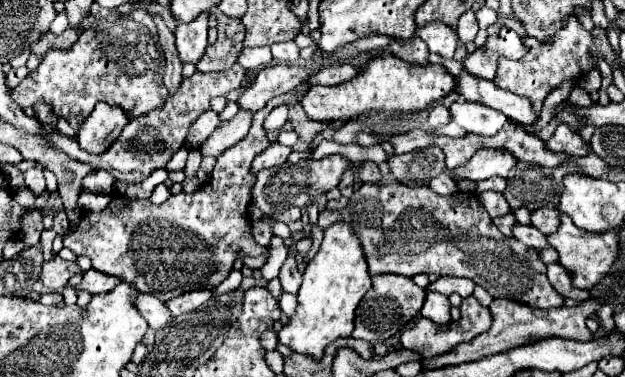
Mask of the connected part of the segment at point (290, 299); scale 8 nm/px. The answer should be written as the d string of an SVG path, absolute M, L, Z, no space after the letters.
M282 292L279 300L280 306L282 306L282 310L289 316L294 314L296 306L297 306L297 298L296 295Z

